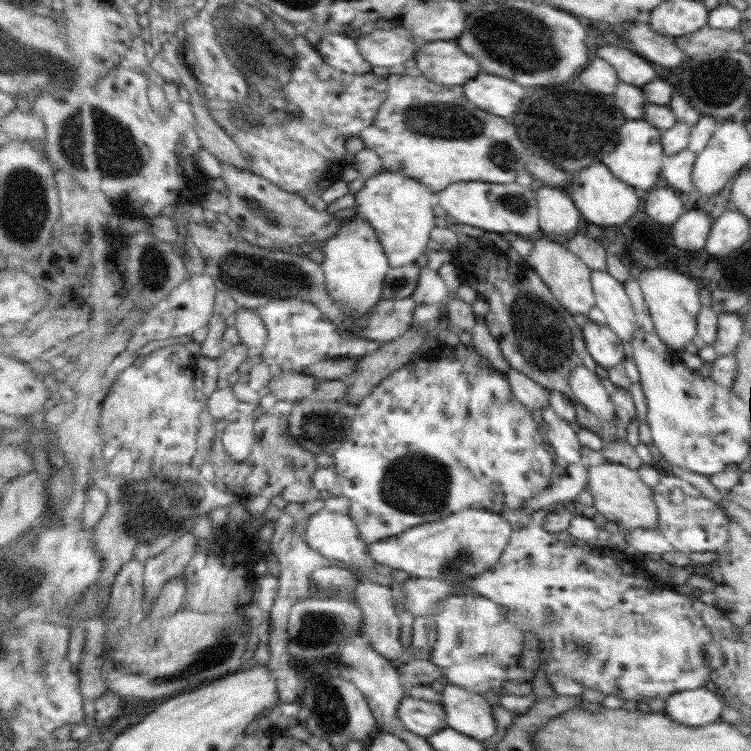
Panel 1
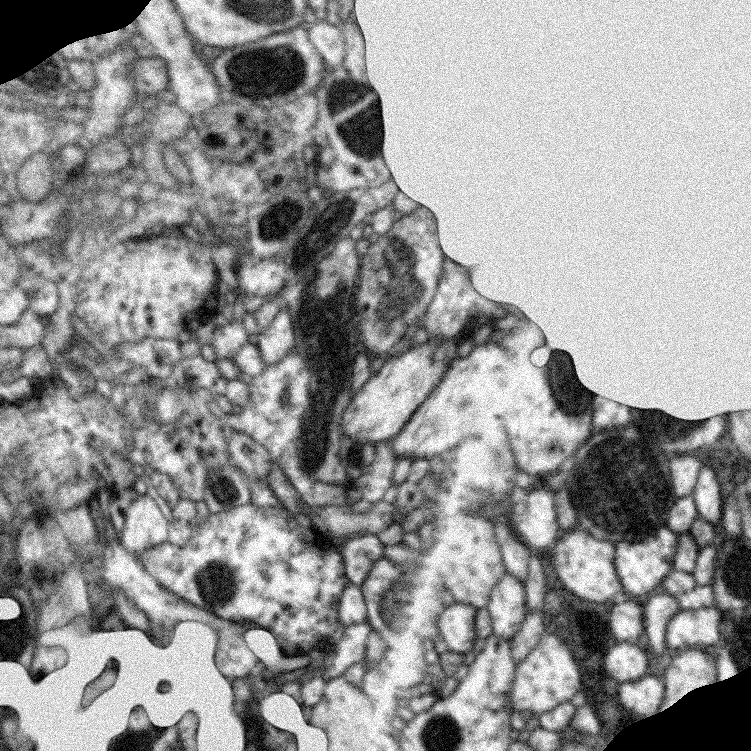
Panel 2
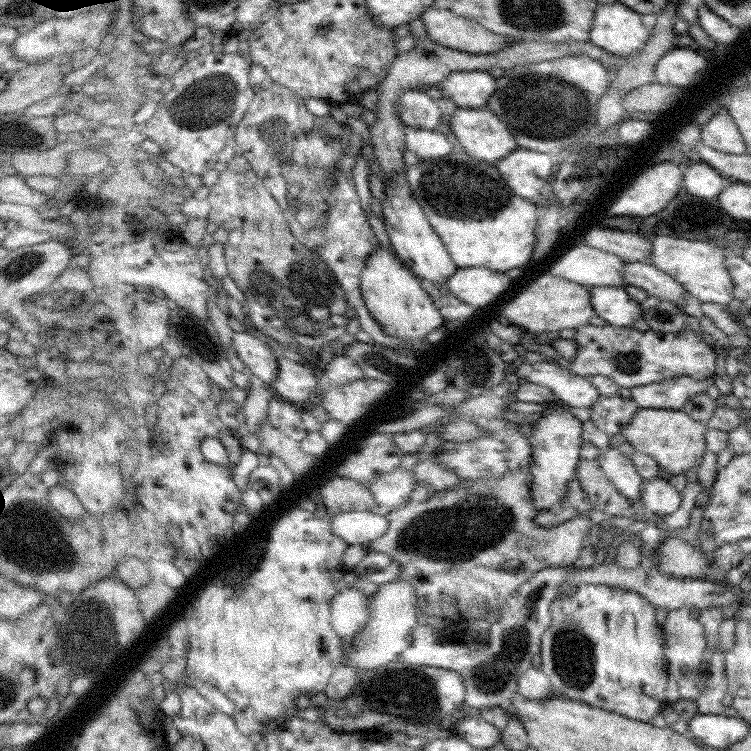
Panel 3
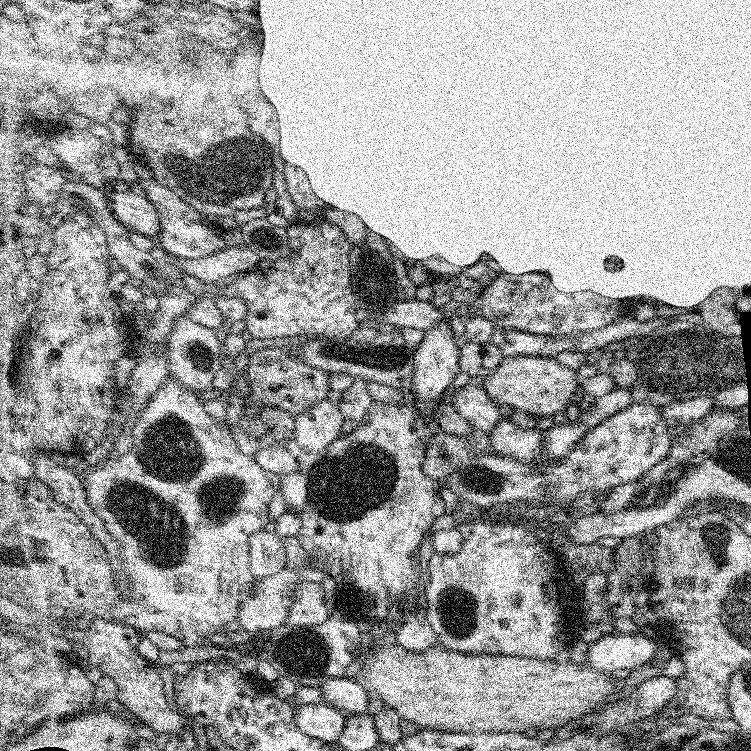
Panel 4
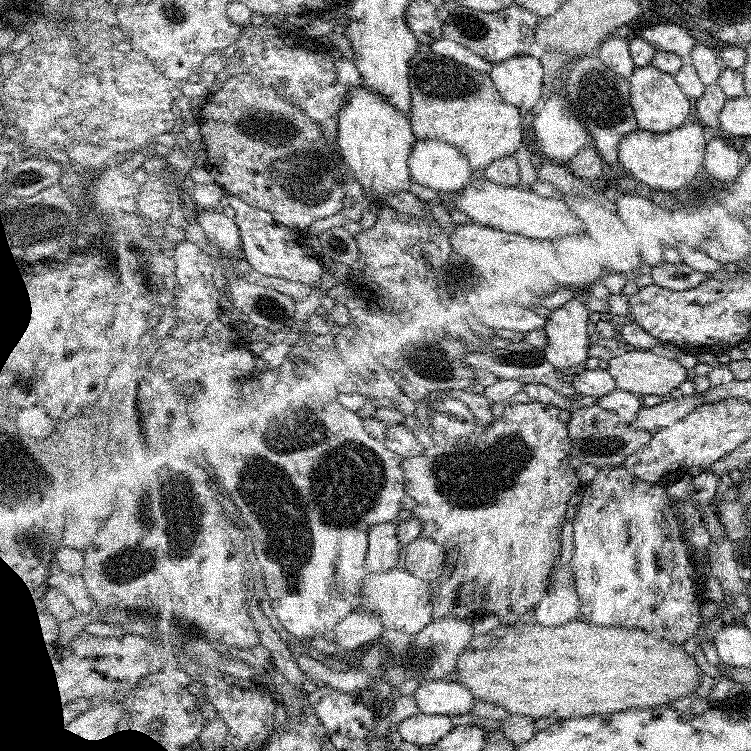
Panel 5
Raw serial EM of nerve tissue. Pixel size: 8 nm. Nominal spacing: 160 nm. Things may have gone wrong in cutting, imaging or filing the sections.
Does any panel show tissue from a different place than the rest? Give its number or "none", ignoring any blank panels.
none

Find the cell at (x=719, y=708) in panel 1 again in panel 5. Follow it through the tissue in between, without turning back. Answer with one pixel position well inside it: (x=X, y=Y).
(x=741, y=646)

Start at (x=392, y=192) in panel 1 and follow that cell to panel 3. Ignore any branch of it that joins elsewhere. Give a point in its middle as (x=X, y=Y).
(x=418, y=245)

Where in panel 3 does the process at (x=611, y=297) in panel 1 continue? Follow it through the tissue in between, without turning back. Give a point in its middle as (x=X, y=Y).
(x=588, y=265)

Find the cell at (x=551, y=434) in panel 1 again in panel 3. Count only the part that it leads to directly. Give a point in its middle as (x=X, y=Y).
(x=577, y=392)

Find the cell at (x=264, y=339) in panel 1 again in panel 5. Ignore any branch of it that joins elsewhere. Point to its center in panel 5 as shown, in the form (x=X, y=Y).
(x=222, y=231)

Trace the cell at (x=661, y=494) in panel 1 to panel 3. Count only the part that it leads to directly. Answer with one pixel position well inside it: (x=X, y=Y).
(x=750, y=494)

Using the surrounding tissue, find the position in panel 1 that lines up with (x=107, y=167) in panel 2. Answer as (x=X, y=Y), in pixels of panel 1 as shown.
(x=36, y=389)

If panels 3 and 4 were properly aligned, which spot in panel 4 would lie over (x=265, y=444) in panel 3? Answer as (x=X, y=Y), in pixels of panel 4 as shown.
(x=149, y=310)

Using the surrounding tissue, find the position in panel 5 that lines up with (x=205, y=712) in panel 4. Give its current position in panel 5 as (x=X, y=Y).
(x=325, y=731)

